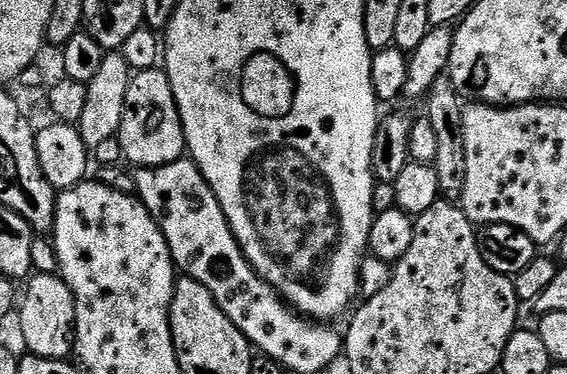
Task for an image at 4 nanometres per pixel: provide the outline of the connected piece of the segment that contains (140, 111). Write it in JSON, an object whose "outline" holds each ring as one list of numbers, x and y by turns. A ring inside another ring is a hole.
{"outline":[[156,66,132,75,117,139,122,155,128,160,126,163,131,166,160,168,184,159,187,152,185,130,173,86,162,67]]}

